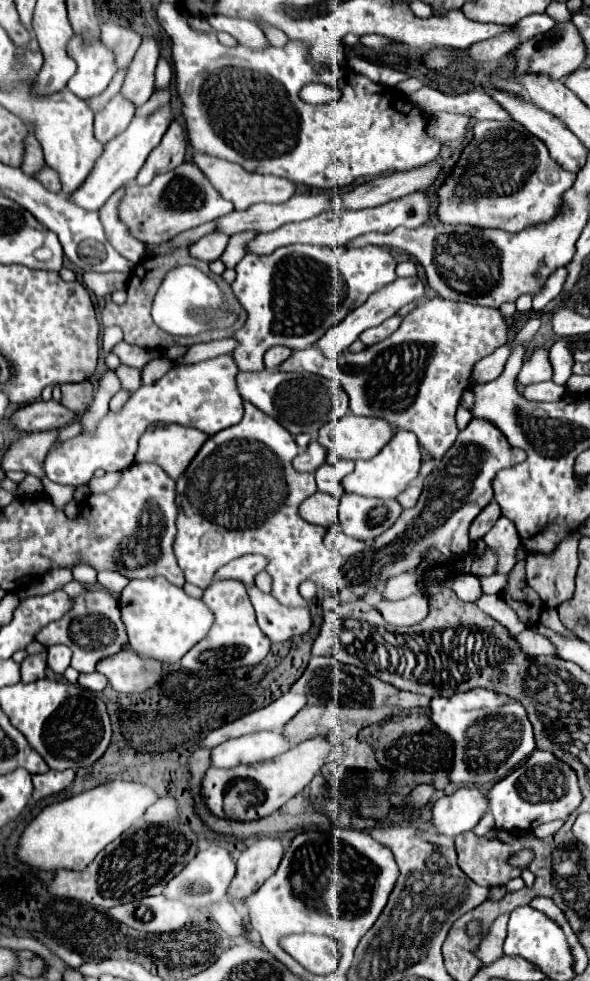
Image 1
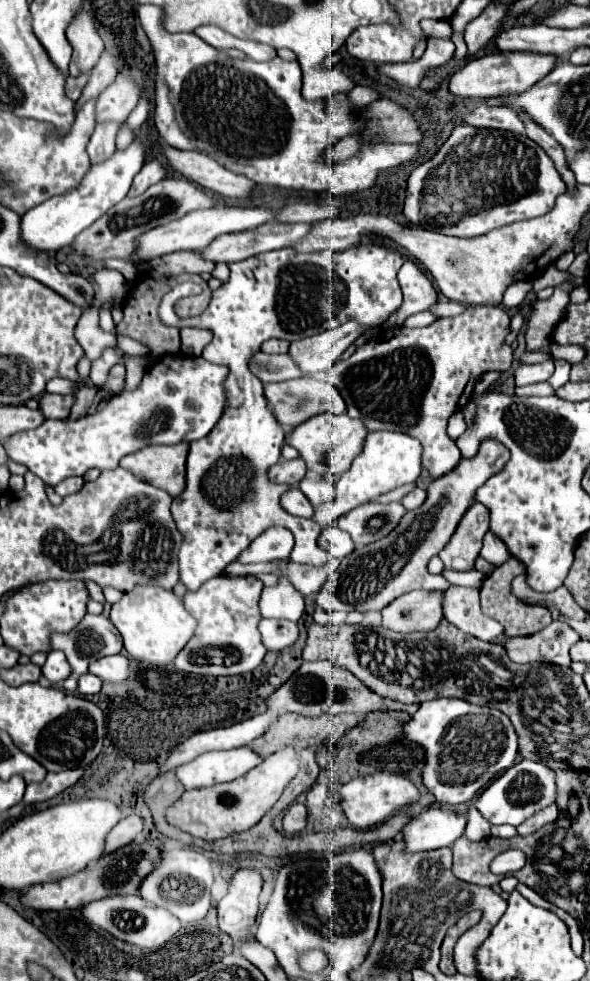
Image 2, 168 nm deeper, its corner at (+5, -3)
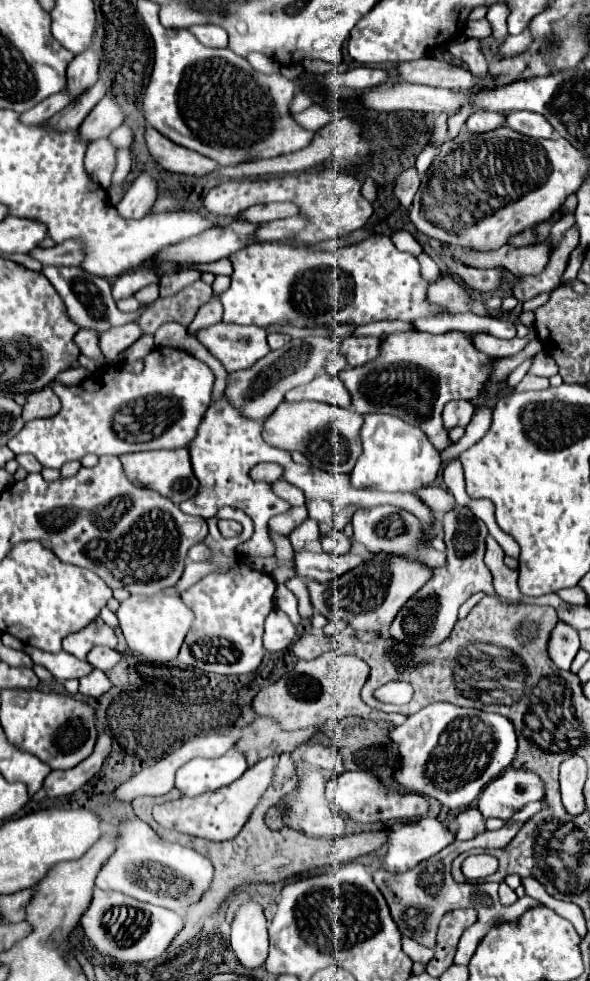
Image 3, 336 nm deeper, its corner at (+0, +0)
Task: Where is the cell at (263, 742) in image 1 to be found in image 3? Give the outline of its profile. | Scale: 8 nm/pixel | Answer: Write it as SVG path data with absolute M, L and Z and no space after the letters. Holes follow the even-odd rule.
M230 749L216 759L192 759L176 771L176 787L184 797L216 791L240 779L248 769L244 753Z

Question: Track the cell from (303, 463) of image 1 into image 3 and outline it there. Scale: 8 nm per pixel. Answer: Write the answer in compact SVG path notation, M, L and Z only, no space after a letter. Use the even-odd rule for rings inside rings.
M260 463L250 471L250 477L254 481L264 481L264 483L276 483L282 479L282 467L276 463Z

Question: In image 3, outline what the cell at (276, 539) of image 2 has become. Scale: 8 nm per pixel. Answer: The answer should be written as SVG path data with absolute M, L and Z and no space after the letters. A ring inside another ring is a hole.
M306 505L304 507L292 507L288 513L272 517L268 529L270 529L270 533L278 533L282 537L288 537L288 533L292 533L292 529L296 529L306 517L308 517Z

